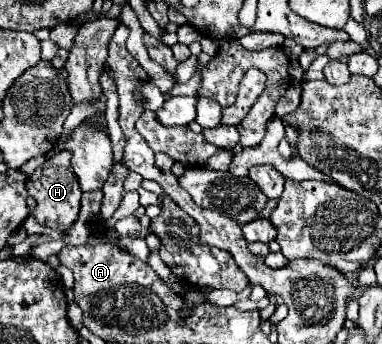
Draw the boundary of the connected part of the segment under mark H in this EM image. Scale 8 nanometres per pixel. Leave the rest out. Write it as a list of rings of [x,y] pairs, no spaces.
[[[58,152],[52,158],[48,158],[48,162],[44,162],[40,168],[36,168],[36,172],[32,176],[28,176],[26,182],[26,190],[32,198],[36,198],[36,208],[32,210],[32,216],[36,218],[38,224],[44,224],[48,228],[56,228],[60,232],[66,232],[78,218],[80,212],[80,184],[78,178],[72,172],[70,166],[70,152]]]

